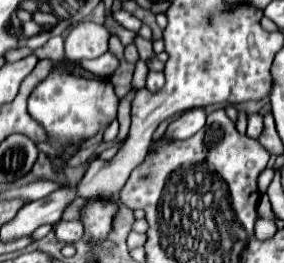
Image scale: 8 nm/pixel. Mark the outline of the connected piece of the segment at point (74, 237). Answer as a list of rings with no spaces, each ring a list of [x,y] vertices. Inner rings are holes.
[[[57,221],[53,225],[53,233],[61,243],[75,243],[83,237],[83,225],[79,221]]]

